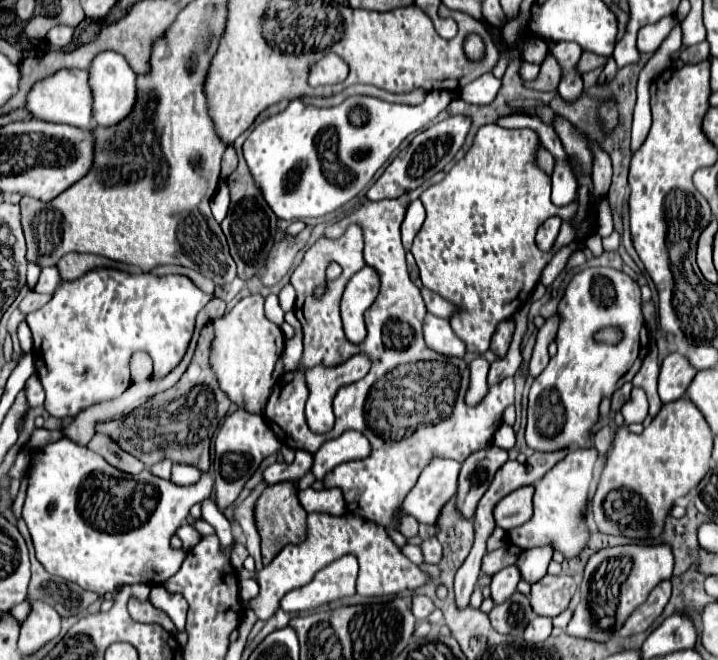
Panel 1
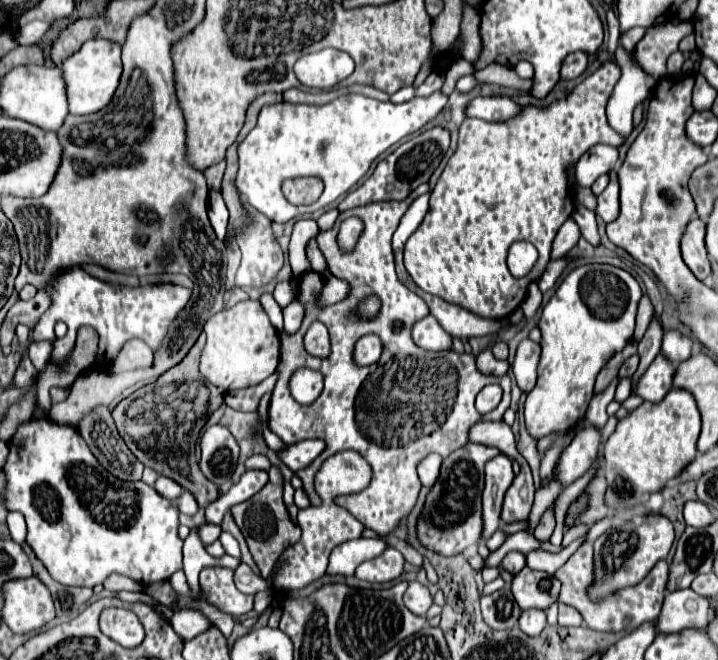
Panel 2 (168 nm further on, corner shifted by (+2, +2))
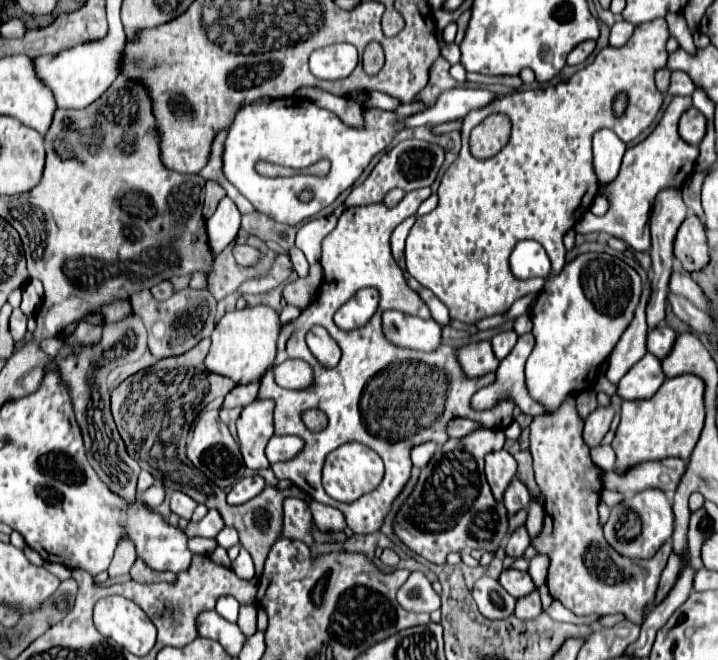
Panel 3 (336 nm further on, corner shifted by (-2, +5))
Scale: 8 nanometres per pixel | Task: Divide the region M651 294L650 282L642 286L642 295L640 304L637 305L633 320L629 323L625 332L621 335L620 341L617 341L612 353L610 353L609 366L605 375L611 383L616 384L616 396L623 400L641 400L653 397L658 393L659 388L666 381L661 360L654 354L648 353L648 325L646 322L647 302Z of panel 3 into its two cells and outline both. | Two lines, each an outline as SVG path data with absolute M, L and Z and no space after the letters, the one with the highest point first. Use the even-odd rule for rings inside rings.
M650 282L642 286L640 304L637 305L633 320L617 341L610 353L609 366L605 375L613 384L617 384L625 373L632 369L648 352L648 325L646 322L647 302L651 294Z
M654 354L644 355L637 364L629 369L617 382L616 396L623 400L641 400L653 397L666 381L661 360Z

